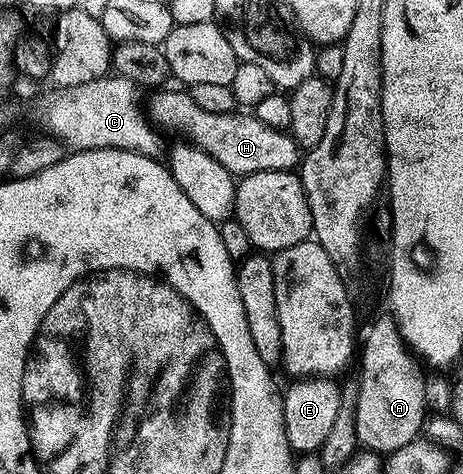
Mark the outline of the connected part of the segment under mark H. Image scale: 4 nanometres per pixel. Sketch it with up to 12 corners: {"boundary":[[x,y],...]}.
{"boundary":[[191,92],[152,97],[153,122],[188,132],[234,175],[292,171],[291,132],[202,111]]}

